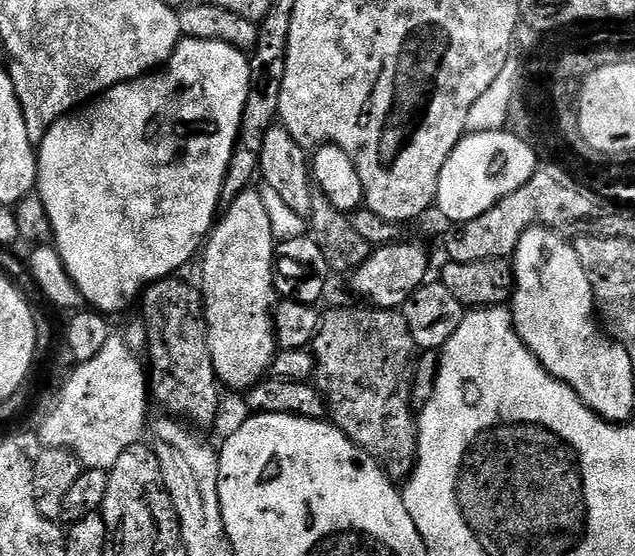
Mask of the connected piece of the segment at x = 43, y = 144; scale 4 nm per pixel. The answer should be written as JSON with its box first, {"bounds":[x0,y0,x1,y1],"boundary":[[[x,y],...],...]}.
{"bounds":[36,38,250,313],"boundary":[[[181,38],[179,45],[176,47],[175,53],[168,58],[168,62],[164,64],[162,69],[157,69],[149,74],[141,75],[138,79],[131,79],[125,83],[114,85],[103,95],[91,100],[87,105],[81,106],[79,109],[63,115],[56,123],[52,124],[52,128],[44,135],[44,139],[38,144],[38,162],[36,164],[36,187],[40,200],[46,205],[46,213],[50,217],[50,225],[52,226],[52,239],[57,251],[60,252],[62,261],[66,265],[66,269],[70,273],[70,277],[74,281],[74,285],[80,290],[80,298],[89,308],[95,309],[101,313],[109,313],[108,311],[124,311],[132,302],[137,302],[138,296],[147,288],[148,284],[155,283],[158,279],[166,279],[177,274],[179,267],[184,267],[192,258],[197,258],[198,252],[201,250],[202,244],[205,242],[206,236],[213,230],[214,220],[217,218],[218,210],[221,206],[220,194],[222,193],[222,185],[226,177],[226,169],[230,165],[230,157],[232,150],[236,144],[236,138],[240,132],[240,122],[242,121],[242,109],[246,109],[246,97],[250,93],[250,59],[245,52],[238,50],[237,47],[226,45],[222,41],[202,41],[201,39]]]}

